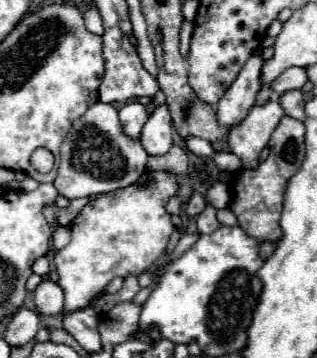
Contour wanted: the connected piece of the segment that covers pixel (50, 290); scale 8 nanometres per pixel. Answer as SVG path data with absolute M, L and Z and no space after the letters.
M43 279L37 289L33 291L35 295L35 305L39 313L45 315L59 315L63 309L63 289L59 289L59 283L51 279Z

